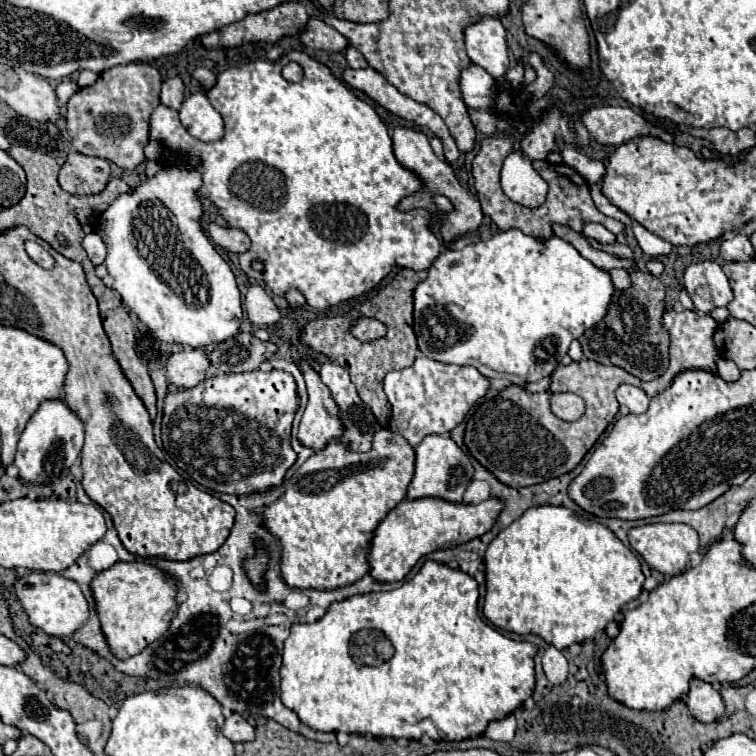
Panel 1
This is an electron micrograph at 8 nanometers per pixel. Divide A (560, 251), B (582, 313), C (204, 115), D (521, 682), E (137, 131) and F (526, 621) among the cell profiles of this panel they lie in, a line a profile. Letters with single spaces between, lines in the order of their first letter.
A B
C
D
E
F

